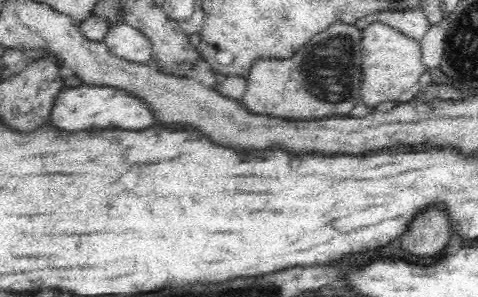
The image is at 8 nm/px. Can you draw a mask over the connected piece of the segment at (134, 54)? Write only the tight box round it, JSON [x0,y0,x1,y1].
[104,22,153,64]

